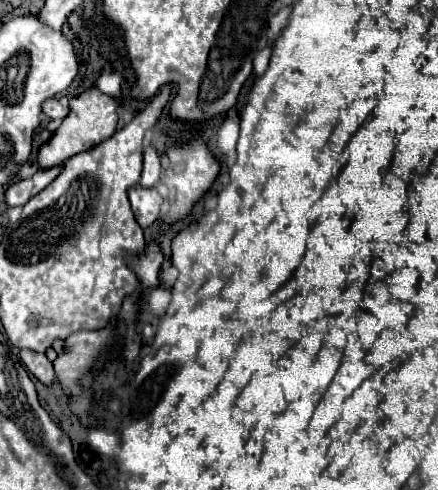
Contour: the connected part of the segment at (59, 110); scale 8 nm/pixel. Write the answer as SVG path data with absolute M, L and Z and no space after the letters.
M51 97L51 99L47 99L47 101L43 103L43 113L45 113L47 117L51 117L51 119L63 119L63 117L69 113L69 107L63 105L59 99Z

